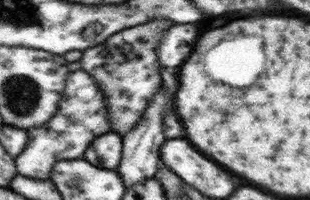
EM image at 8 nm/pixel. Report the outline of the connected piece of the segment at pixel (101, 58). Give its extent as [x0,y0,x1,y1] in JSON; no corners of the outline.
[80,19,171,135]

